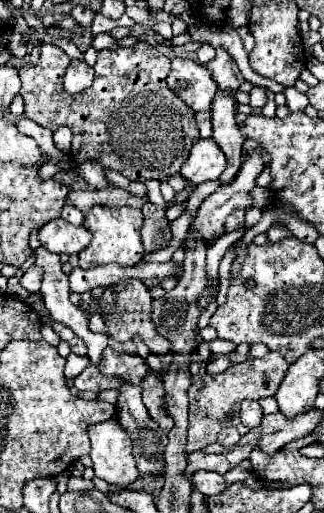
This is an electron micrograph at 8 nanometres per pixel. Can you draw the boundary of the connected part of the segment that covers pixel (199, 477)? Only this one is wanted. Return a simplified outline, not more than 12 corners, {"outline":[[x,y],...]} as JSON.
{"outline":[[215,472],[193,474],[191,482],[205,496],[227,490]]}

